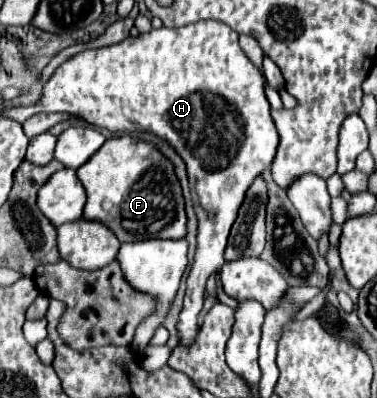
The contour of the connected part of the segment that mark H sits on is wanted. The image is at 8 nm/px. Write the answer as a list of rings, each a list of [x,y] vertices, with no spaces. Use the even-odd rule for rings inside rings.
[[[205,21],[179,29],[151,29],[145,35],[127,37],[125,41],[109,47],[89,49],[67,59],[43,87],[43,97],[33,105],[33,115],[39,111],[65,111],[77,113],[77,117],[87,123],[109,129],[111,133],[131,133],[131,129],[153,133],[165,139],[187,165],[189,189],[197,197],[197,201],[193,201],[197,213],[197,249],[187,277],[185,305],[177,325],[181,343],[193,343],[199,327],[197,313],[203,305],[205,281],[225,263],[223,251],[245,191],[259,173],[271,167],[279,145],[279,133],[265,97],[263,73],[245,57],[237,37],[239,35],[227,25],[219,25],[219,21]]]

